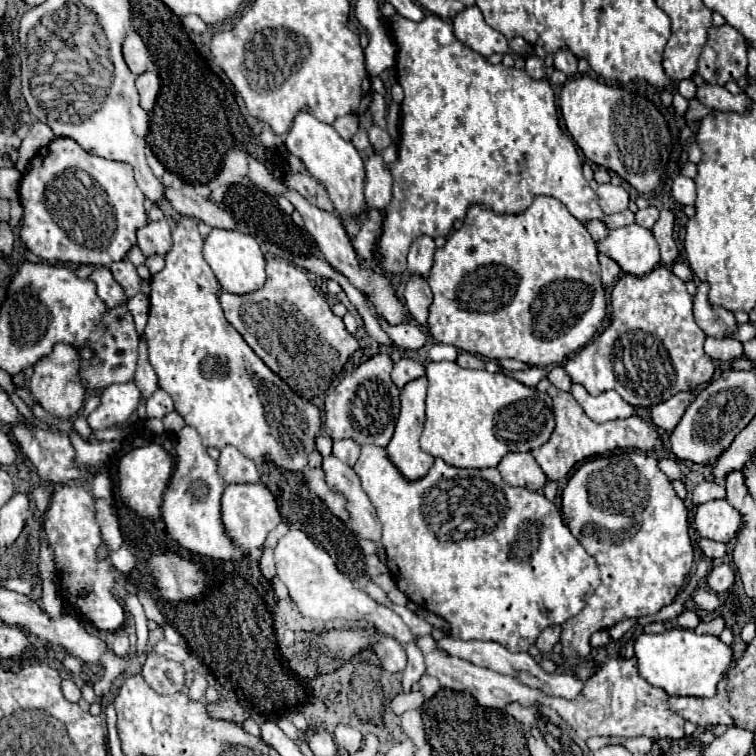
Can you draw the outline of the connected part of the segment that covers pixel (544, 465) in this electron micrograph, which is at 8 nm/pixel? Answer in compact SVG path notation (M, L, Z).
M541 379L535 389L545 391L553 399L553 407L555 407L555 429L553 429L551 439L545 445L541 445L539 449L531 451L535 461L541 465L541 469L549 477L549 481L565 479L569 475L569 471L579 461L583 461L583 459L587 459L591 455L601 455L605 451L613 451L613 449L639 449L639 451L651 453L651 451L661 451L663 449L663 441L661 441L657 429L651 423L645 423L639 417L617 419L617 421L609 421L609 423L601 425L601 423L591 421L583 413L583 409L571 397L571 393L557 389L555 385L549 383L549 379Z

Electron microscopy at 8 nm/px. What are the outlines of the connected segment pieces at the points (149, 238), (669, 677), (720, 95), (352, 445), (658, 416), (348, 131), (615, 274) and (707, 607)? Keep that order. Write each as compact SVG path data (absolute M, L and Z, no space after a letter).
M167 219L149 221L141 231L137 231L137 245L145 257L165 255L171 249L171 229Z
M667 629L665 633L649 635L641 633L633 641L633 651L637 659L639 675L653 687L663 689L667 695L693 695L693 697L713 697L717 693L717 683L723 679L731 663L731 647L721 643L713 635L697 635L691 629Z
M699 85L697 87L697 95L695 95L705 107L711 107L711 109L719 109L719 111L737 111L737 113L743 113L751 99L741 93L741 95L733 95L729 93L725 87L721 85Z
M343 439L343 441L335 441L333 443L333 455L337 457L337 459L341 459L343 463L347 463L347 465L355 465L355 461L359 459L359 445L355 443L355 441L351 441L351 439Z
M681 391L677 395L673 395L669 401L653 405L651 407L653 425L657 425L659 429L665 429L665 431L673 431L693 399L695 399L695 391Z
M357 115L339 117L339 119L335 119L333 127L335 127L335 131L337 131L343 139L349 141L349 139L357 133L357 129L359 129L359 117L357 117Z
M599 255L599 265L601 265L601 281L603 281L603 287L613 285L619 279L619 275L621 275L621 267L613 259L609 259L607 255Z
M697 589L697 591L693 591L693 595L691 595L691 599L697 603L697 607L699 609L703 609L703 611L717 611L717 607L721 605L719 603L719 597L715 595L715 593L711 593L709 589Z

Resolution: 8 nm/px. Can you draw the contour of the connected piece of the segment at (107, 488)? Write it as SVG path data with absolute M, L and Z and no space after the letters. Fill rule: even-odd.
M97 473L91 481L91 489L95 497L109 497L111 495L111 483L105 473Z

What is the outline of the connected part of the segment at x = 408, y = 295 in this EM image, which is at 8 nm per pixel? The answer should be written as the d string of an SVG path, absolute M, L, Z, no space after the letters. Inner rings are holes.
M411 275L407 289L405 289L405 305L409 315L421 325L427 327L427 317L429 317L429 307L433 303L433 293L425 277Z

